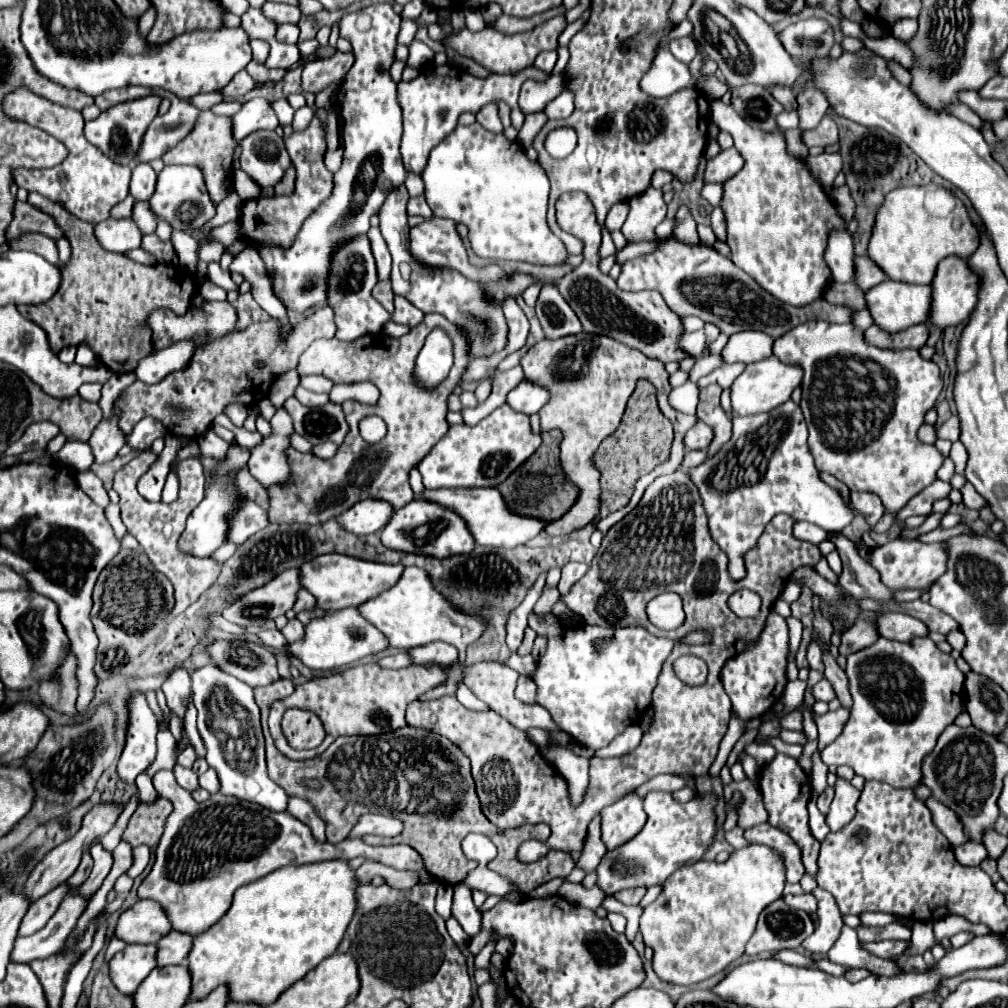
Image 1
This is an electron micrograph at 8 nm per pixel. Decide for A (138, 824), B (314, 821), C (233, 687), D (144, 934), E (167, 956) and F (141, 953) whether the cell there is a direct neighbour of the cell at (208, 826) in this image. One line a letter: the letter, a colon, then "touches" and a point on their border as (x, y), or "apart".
A: touches (166, 817)
B: touches (305, 825)
C: touches (252, 802)
D: touches (162, 906)
E: touches (184, 931)
F: apart

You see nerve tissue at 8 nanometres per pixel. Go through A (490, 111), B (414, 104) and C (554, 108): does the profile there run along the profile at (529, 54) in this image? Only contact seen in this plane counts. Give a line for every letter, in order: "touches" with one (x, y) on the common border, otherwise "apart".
A: apart
B: touches (511, 73)
C: apart

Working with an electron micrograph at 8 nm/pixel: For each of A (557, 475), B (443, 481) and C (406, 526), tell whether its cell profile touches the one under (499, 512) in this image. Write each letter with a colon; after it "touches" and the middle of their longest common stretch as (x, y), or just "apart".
A: touches (518, 513)
B: touches (460, 487)
C: touches (453, 511)

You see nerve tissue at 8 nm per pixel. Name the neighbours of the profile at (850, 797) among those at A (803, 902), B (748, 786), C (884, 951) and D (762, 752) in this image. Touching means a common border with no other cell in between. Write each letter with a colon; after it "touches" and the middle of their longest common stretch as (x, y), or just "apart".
A: apart
B: apart
C: apart
D: apart

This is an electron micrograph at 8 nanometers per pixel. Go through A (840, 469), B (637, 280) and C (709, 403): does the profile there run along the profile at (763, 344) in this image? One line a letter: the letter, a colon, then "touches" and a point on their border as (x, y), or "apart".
A: touches (771, 347)
B: touches (753, 330)
C: apart

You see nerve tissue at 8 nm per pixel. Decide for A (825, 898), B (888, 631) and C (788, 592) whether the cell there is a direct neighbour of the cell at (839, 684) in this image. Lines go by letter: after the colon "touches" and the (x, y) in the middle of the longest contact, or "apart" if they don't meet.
A: apart
B: apart
C: apart

